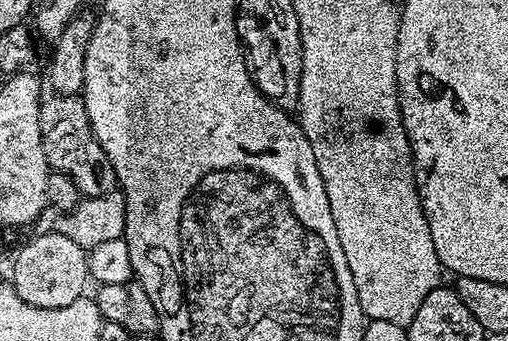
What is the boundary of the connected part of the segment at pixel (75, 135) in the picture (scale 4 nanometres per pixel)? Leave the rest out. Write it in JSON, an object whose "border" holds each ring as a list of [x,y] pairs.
{"border":[[[75,94],[46,97],[39,112],[39,132],[43,136],[43,156],[47,156],[50,171],[69,176],[81,196],[99,197],[115,190],[117,177],[111,168],[111,160],[107,160],[107,152],[103,152],[99,140],[93,134],[84,97]]]}

